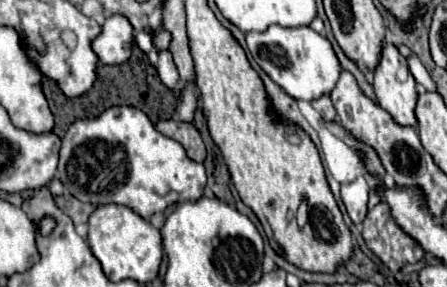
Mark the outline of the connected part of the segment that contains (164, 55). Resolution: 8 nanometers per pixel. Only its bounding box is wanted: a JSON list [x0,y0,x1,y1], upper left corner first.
[158,51,180,97]

